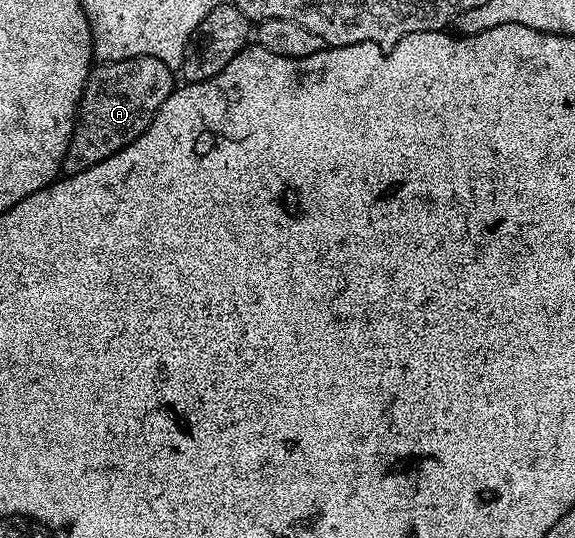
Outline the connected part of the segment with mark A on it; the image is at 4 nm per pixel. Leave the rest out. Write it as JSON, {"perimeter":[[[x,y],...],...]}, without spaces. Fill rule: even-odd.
{"perimeter":[[[132,57],[128,61],[98,63],[91,70],[82,90],[82,99],[78,102],[78,114],[74,120],[74,136],[71,137],[66,150],[62,171],[66,175],[75,175],[84,169],[92,169],[92,165],[112,157],[132,143],[136,137],[140,137],[140,133],[144,133],[144,129],[160,109],[160,105],[164,105],[170,92],[175,90],[176,82],[174,83],[170,75],[173,75],[172,69],[156,57]]]}

